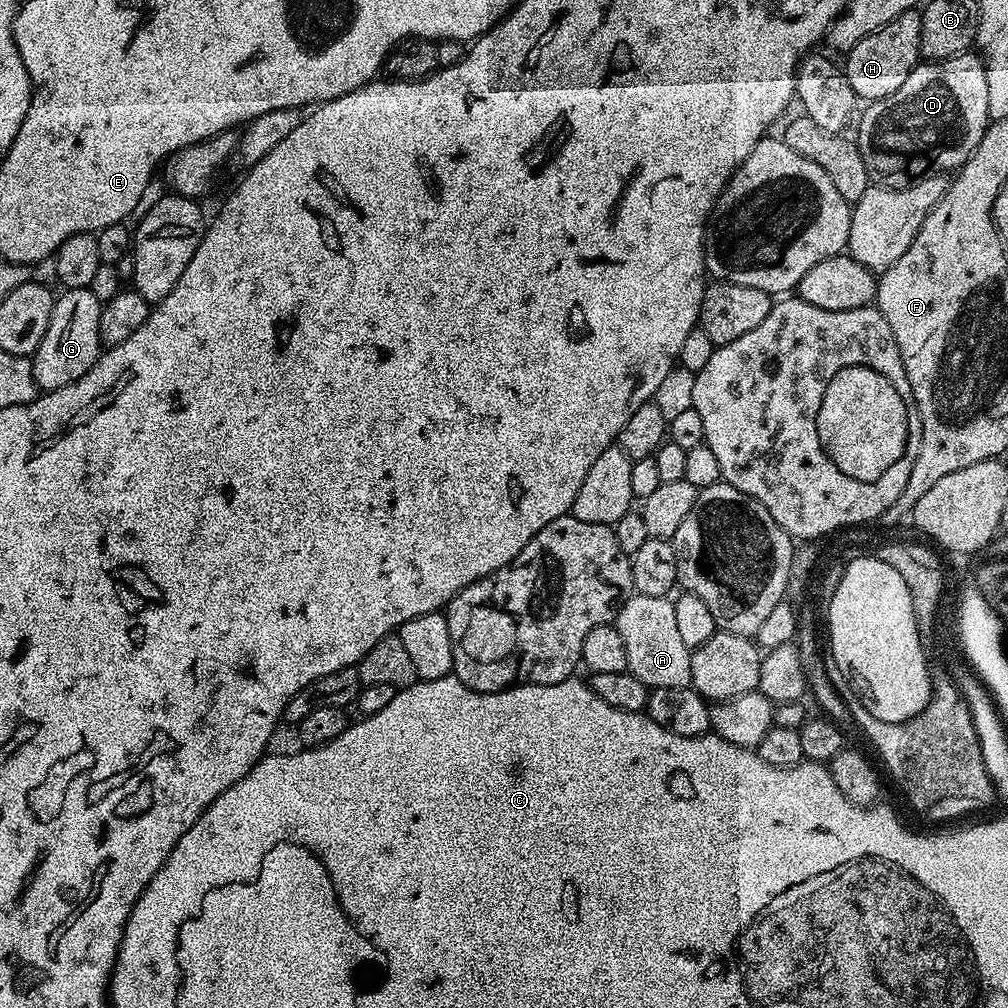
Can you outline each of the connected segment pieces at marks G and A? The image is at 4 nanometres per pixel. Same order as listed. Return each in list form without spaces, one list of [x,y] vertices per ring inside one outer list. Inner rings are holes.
[[[70,288],[55,297],[50,314],[50,326],[42,334],[42,342],[30,359],[37,389],[53,392],[62,386],[70,386],[82,378],[94,366],[102,351],[98,334],[98,318],[102,302],[94,298],[91,288]]]
[[[633,594],[620,605],[614,621],[622,643],[626,646],[628,671],[642,683],[654,688],[686,688],[692,683],[690,678],[690,658],[692,653],[682,642],[678,631],[674,603],[668,596],[650,598]]]

